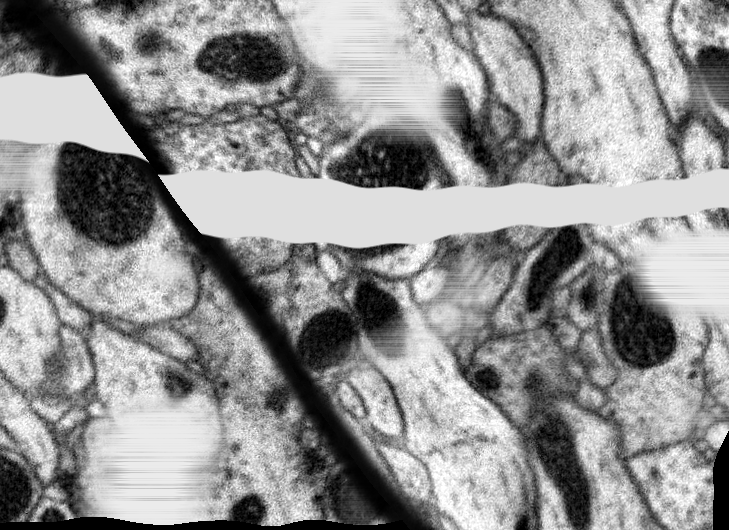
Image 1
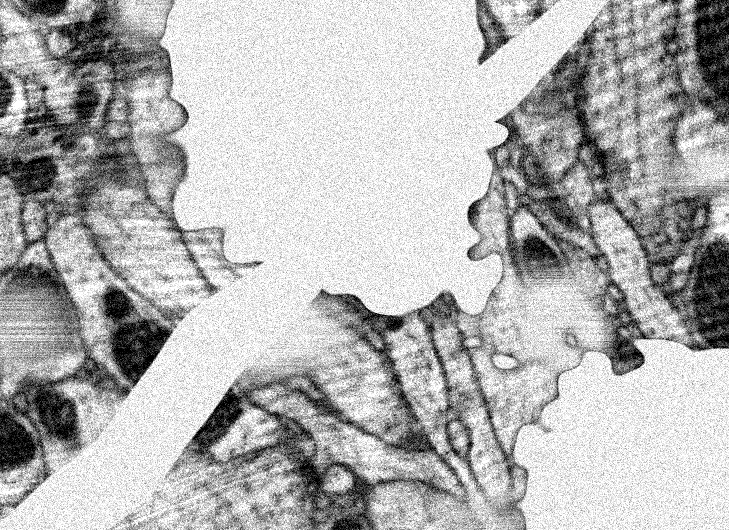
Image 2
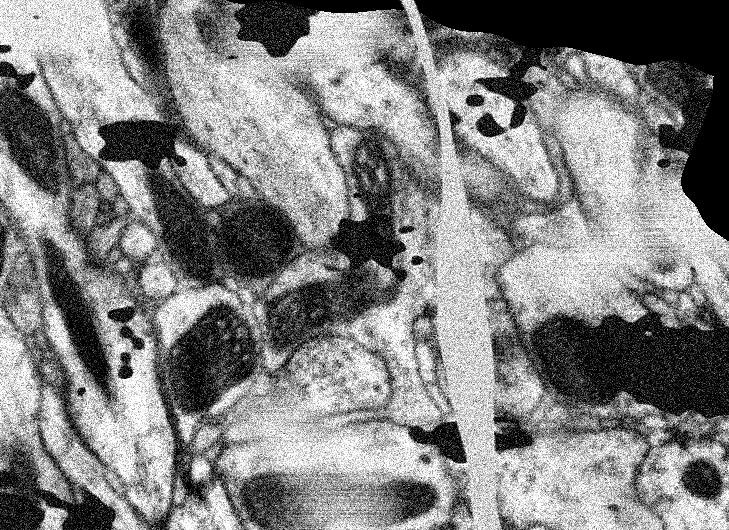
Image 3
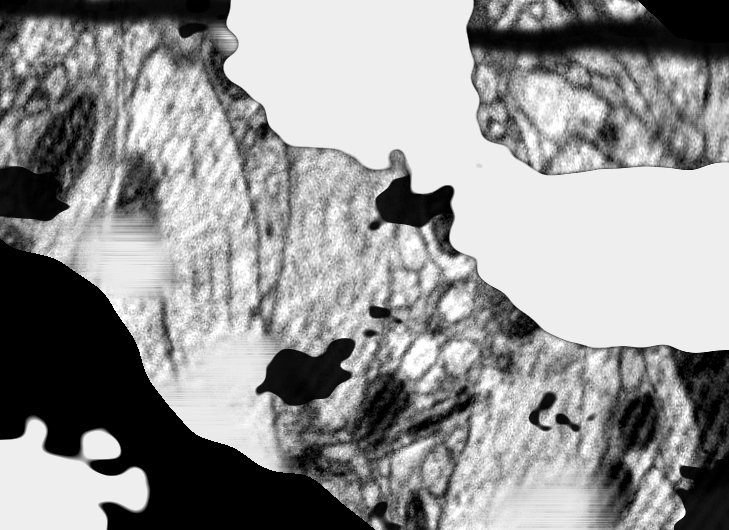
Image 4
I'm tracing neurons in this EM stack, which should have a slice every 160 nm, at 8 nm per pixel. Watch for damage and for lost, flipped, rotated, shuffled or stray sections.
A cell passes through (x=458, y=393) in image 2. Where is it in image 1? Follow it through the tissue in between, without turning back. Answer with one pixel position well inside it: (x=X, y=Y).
(x=383, y=412)

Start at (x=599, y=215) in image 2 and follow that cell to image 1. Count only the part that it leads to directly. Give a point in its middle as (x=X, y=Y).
(x=513, y=73)

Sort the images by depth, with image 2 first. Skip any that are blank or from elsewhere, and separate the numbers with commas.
2, 1, 3, 4

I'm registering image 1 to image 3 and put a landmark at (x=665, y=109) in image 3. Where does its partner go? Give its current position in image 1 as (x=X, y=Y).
(x=0, y=457)

